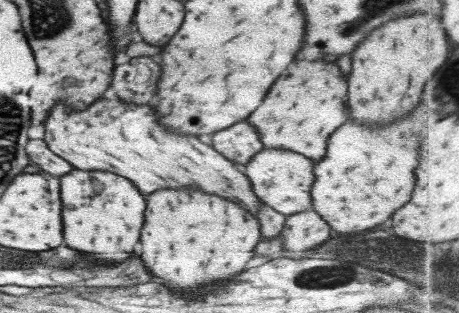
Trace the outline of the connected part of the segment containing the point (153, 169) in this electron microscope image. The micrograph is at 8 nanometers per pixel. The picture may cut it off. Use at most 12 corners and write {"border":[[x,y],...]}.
{"border":[[56,104],[40,170],[110,172],[144,196],[200,189],[256,215],[240,167],[150,106]]}

